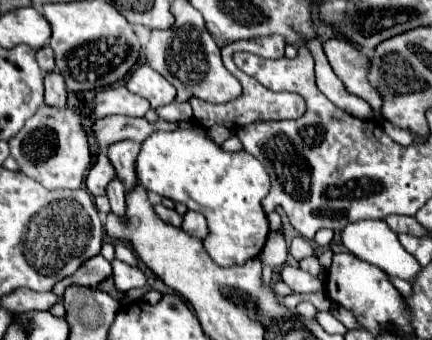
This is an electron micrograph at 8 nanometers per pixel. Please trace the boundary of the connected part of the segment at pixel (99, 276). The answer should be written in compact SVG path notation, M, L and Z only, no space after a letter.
M100 254L86 260L78 272L74 276L68 276L56 283L54 286L54 292L57 296L62 296L67 286L88 286L88 288L94 288L98 286L100 282L104 282L108 276L112 274L112 268L110 268L110 262L104 260Z

